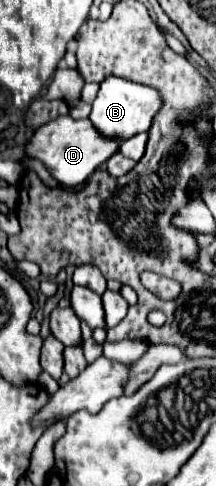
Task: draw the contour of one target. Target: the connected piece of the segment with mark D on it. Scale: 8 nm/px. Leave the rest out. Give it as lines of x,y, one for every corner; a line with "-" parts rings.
58,116
34,130
32,138
24,146
24,154
28,158
40,160
48,168
52,178
62,186
74,188
86,182
88,176
118,150
118,146
120,144
116,140
100,136
88,118
74,120
72,116

